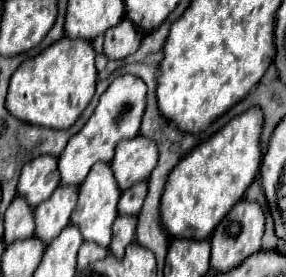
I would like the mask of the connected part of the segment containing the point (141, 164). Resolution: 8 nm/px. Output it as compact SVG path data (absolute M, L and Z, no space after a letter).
M142 135L120 141L116 145L116 155L110 163L114 179L122 191L130 189L138 181L146 181L154 167L158 165L158 145Z

